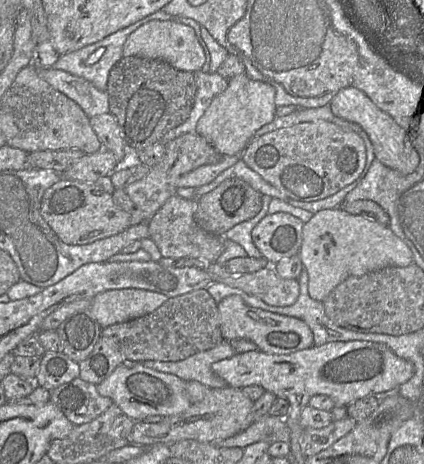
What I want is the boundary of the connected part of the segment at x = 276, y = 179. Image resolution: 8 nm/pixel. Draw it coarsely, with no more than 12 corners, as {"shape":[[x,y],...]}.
{"shape":[[325,121],[254,137],[245,164],[288,197],[356,181],[363,139]]}

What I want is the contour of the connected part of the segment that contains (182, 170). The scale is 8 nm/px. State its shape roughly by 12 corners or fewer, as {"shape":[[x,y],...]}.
{"shape":[[185,133],[145,177],[124,190],[147,223],[177,180],[222,159],[203,136]]}

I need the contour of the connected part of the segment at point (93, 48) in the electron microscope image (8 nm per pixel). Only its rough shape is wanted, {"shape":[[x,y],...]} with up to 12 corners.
{"shape":[[154,12],[104,39],[59,55],[51,68],[107,91],[113,66],[123,58],[128,36],[153,20],[187,25],[191,18]]}

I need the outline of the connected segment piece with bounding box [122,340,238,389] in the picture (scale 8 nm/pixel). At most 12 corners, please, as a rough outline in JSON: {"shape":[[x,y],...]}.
{"shape":[[227,340],[174,362],[122,364],[173,374],[210,389],[228,387],[212,364],[238,354]]}

